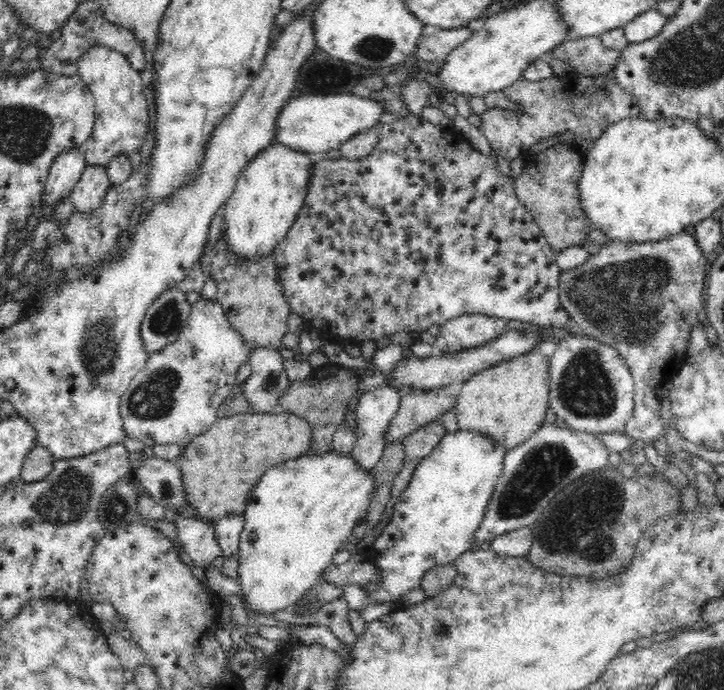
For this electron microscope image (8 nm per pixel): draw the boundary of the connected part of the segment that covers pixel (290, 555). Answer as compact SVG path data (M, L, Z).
M328 451L324 454L314 454L314 456L308 456L306 454L285 460L284 462L275 464L273 467L268 468L266 472L257 480L257 483L252 487L252 492L248 494L248 498L245 501L245 509L243 512L244 528L241 532L241 539L239 544L239 551L237 552L238 565L238 580L240 584L240 590L242 592L241 600L246 603L246 606L258 614L258 616L271 616L280 612L280 610L291 610L296 602L307 594L308 591L320 581L321 574L325 571L325 568L331 564L332 556L342 549L340 545L343 543L346 546L350 546L352 543L352 530L356 524L362 519L366 518L368 505L370 500L374 496L376 487L374 487L374 479L370 473L370 470L362 470L359 464L349 454L338 454L337 452Z

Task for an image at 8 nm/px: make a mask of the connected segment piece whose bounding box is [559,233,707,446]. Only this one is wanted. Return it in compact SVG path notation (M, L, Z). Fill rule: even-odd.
M681 233L660 241L604 244L600 252L591 256L586 264L566 270L560 276L559 301L571 320L582 328L585 336L616 349L626 361L626 367L634 379L635 393L633 415L625 425L625 432L643 445L653 446L664 436L657 393L671 383L686 362L692 326L703 321L702 292L706 263L707 259L694 234Z

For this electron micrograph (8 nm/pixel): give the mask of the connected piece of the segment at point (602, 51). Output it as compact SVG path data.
M598 36L566 38L564 45L551 48L548 56L568 61L573 71L582 76L610 74L620 62L621 51L606 48Z

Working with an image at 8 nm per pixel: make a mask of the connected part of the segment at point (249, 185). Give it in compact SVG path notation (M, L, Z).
M274 142L256 155L240 172L234 192L222 207L224 239L228 251L234 253L236 260L262 259L272 254L276 246L285 240L304 206L309 170L315 157Z

